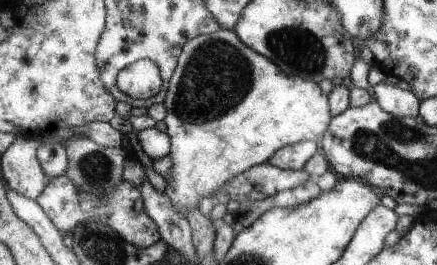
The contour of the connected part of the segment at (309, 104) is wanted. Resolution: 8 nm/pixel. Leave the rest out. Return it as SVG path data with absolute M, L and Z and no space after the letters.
M219 28L214 33L197 35L195 38L188 40L183 52L180 53L177 66L172 72L166 99L163 103L167 112L164 122L167 126L166 133L171 138L170 157L172 160L171 178L166 179L167 186L164 192L169 195L176 209L185 216L191 207L198 207L203 197L214 196L214 192L218 191L231 178L240 175L252 166L267 163L276 150L303 140L316 141L323 132L328 130L333 117L332 112L329 112L327 94L321 90L319 83L313 82L311 79L302 79L295 75L285 74L285 71L282 71L270 58L248 47L237 36L235 30L224 28Z

